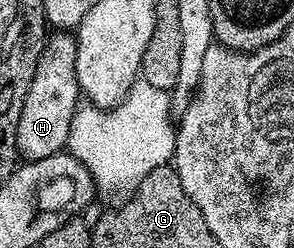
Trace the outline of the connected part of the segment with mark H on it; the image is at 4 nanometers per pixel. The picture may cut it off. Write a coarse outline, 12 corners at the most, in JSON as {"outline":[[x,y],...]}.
{"outline":[[54,32],[16,132],[23,159],[66,146],[80,105],[78,40]]}

